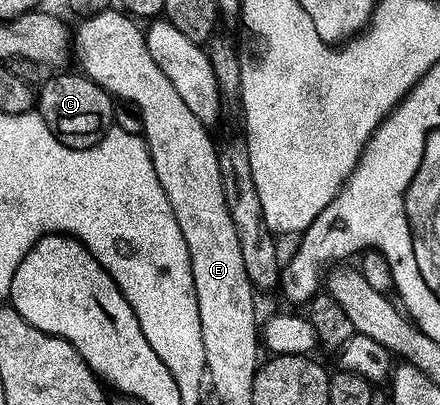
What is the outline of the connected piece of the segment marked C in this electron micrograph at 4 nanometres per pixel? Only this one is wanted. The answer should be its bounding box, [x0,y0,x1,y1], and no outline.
[38,76,113,148]

